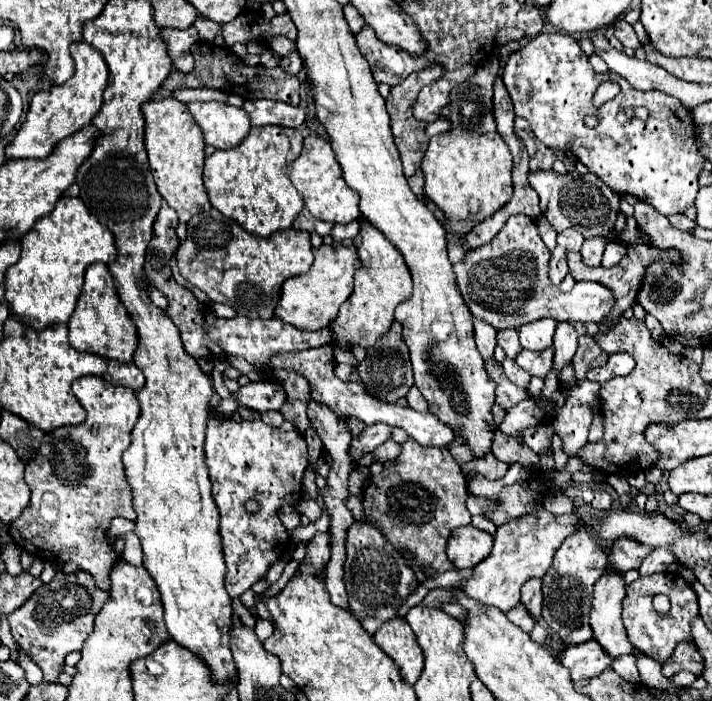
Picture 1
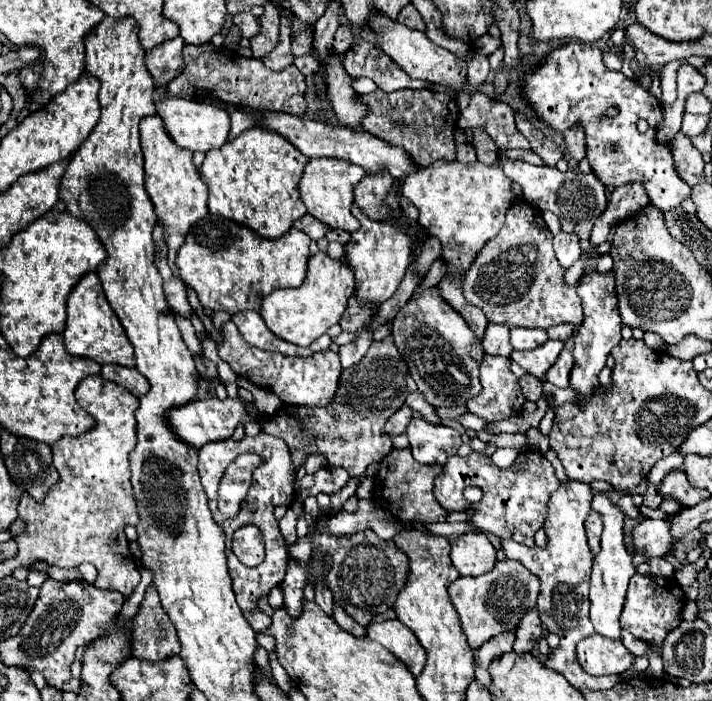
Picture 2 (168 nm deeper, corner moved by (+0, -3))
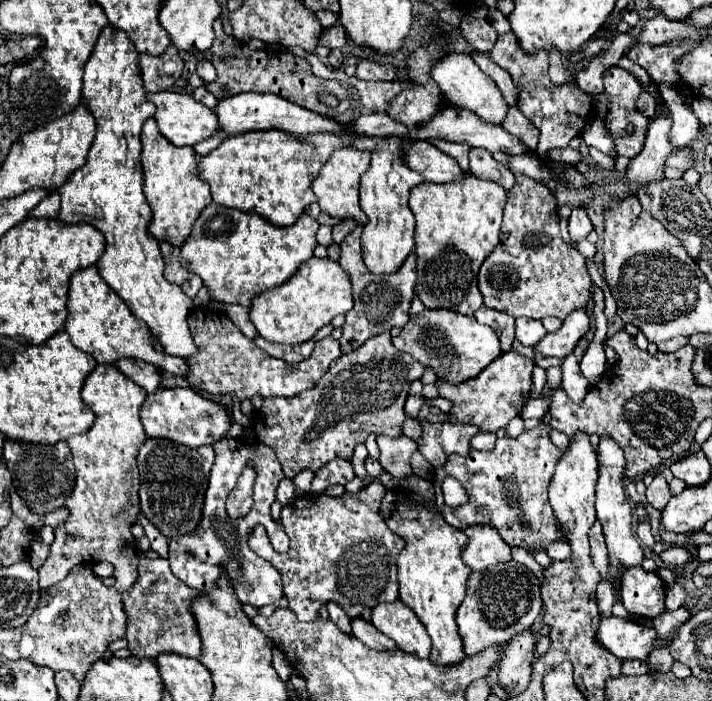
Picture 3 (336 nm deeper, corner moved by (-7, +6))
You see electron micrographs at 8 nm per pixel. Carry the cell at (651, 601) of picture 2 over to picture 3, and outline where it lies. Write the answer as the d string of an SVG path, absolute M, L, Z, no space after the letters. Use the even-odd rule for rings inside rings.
M640 566L628 568L620 582L620 602L624 608L646 620L666 612L664 608L664 582Z

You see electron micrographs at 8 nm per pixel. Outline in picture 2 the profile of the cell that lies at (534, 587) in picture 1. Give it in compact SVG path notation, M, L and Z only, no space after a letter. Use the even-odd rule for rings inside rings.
M533 607L523 615L523 619L517 627L517 639L515 639L513 651L517 651L517 653L533 651L541 633L543 633L543 627L541 627L541 619L539 619L539 611L537 611L537 607Z

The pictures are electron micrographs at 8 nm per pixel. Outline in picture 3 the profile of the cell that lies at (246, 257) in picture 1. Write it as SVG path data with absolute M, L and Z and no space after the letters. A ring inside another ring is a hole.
M212 202L204 208L190 238L182 244L180 264L202 278L212 300L248 308L252 298L284 284L302 262L312 258L316 230L318 222L308 214L302 214L296 224L280 228L256 212L242 212Z

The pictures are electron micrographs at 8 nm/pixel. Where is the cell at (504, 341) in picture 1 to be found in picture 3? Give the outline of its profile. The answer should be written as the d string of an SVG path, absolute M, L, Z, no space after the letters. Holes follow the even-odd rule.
M482 306L482 310L476 310L474 318L480 324L486 324L486 326L494 328L494 332L500 338L502 352L508 352L512 348L512 342L514 342L514 318L512 316L508 316L504 312L498 312L498 310L492 310L488 306Z

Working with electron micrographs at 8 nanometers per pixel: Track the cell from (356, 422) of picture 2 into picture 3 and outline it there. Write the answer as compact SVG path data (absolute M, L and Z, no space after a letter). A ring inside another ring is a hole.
M378 334L368 338L358 350L352 350L350 354L342 354L338 360L334 360L328 368L328 372L316 382L312 390L304 390L302 394L296 394L292 398L266 398L262 408L254 414L254 432L260 442L264 442L268 448L272 448L282 464L282 470L286 478L294 478L302 470L316 472L326 462L334 458L352 458L352 450L358 442L366 442L370 434L386 434L390 438L402 436L402 424L406 420L404 414L404 402L410 390L410 382L418 380L424 374L424 368L406 368L400 360L402 352L396 350L390 342L390 334Z

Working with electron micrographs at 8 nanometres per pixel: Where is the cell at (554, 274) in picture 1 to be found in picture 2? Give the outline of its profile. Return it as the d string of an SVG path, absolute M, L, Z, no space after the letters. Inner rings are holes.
M563 231L557 233L553 239L553 249L555 249L555 257L563 269L569 269L575 261L581 259L581 247L579 247L577 235L569 235Z

